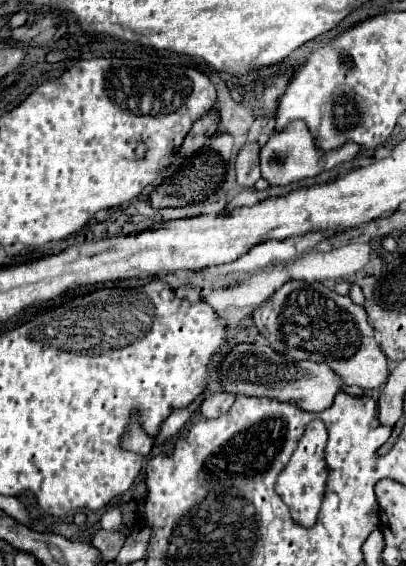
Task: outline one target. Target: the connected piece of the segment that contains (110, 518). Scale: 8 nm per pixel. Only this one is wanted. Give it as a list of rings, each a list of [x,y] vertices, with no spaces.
[[[108,508],[102,518],[100,518],[100,524],[102,524],[102,530],[108,530],[108,532],[116,532],[116,530],[122,530],[122,512],[120,508]]]

